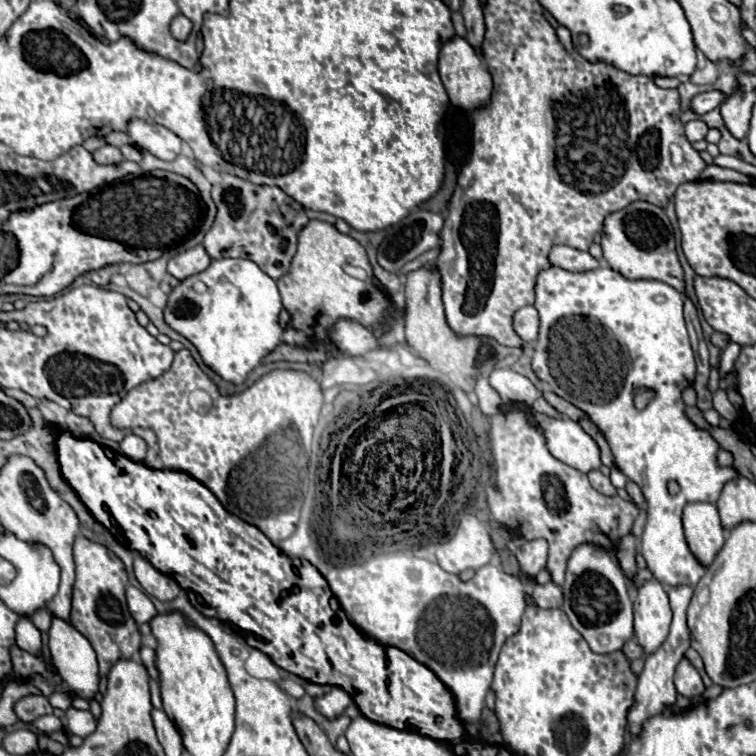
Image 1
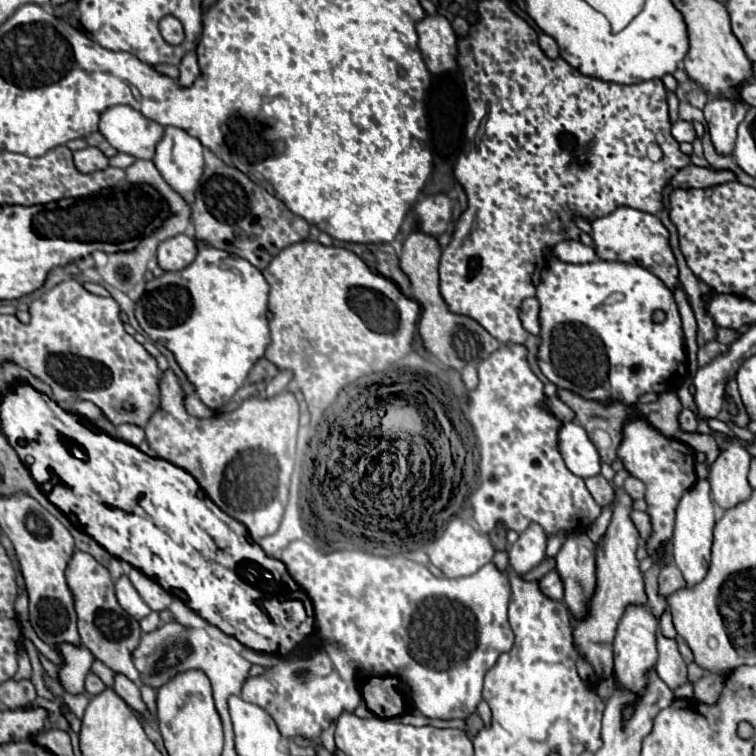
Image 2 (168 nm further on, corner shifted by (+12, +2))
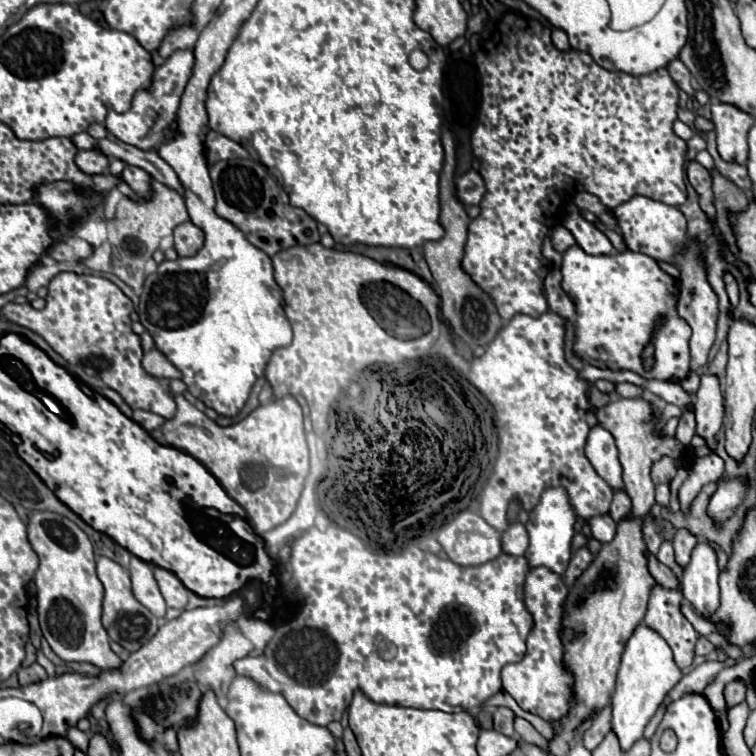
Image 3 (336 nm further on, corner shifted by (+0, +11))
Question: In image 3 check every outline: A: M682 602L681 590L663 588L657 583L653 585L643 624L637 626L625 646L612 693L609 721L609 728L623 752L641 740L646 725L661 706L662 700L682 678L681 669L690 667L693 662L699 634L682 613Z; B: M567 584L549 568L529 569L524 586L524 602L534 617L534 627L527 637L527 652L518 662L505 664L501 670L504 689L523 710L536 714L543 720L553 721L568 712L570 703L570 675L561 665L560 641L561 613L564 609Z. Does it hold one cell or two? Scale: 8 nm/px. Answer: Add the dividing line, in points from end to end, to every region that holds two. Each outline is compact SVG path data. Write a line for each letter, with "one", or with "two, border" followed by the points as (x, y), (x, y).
A: two, border (643, 624), (647, 625), (664, 640), (672, 652), (673, 661), (681, 668)
B: one

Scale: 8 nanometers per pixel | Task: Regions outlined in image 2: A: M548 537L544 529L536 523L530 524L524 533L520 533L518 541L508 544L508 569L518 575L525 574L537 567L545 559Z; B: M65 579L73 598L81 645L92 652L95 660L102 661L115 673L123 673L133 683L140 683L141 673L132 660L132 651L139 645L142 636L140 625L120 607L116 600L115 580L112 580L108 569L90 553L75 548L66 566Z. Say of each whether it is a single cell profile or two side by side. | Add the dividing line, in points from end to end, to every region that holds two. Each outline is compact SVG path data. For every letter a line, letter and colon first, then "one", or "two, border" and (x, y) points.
A: one
B: one

